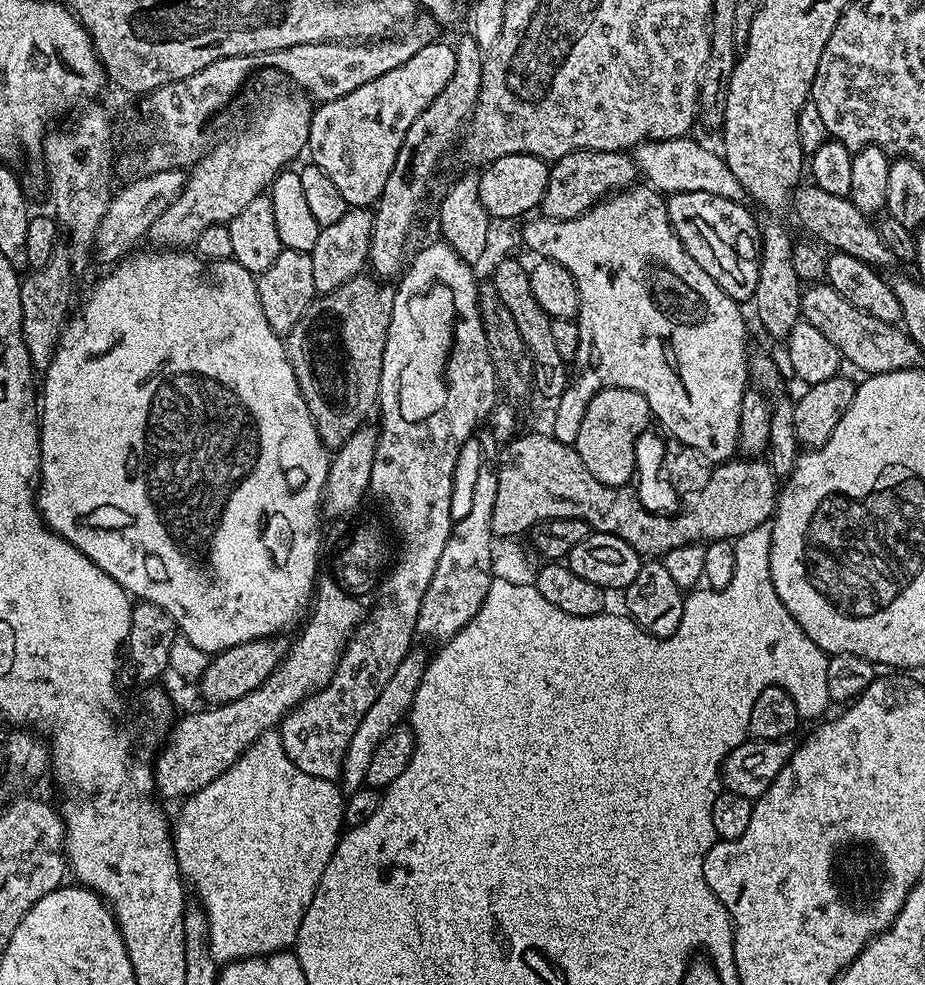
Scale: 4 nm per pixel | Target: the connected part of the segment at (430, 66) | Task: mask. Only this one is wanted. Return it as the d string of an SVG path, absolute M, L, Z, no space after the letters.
M451 43L422 46L414 58L402 62L402 66L394 66L394 70L382 74L382 78L374 78L374 82L366 82L366 86L358 86L358 90L350 90L350 94L337 100L323 101L313 111L307 155L312 155L309 156L311 163L330 174L348 205L368 208L380 199L386 178L390 178L390 170L394 170L394 158L398 158L402 138L406 138L406 130L410 130L410 122L414 122L414 118L442 94L442 86L450 82L455 53Z

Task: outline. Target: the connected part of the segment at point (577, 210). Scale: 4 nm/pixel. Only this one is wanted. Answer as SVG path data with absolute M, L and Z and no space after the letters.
M583 148L577 152L566 154L562 158L558 158L549 167L546 194L542 194L539 211L541 213L545 212L548 215L545 217L552 222L563 222L570 218L578 218L586 210L596 207L609 194L617 190L631 189L637 183L635 180L638 180L638 169L635 159L627 151L599 152L598 150Z

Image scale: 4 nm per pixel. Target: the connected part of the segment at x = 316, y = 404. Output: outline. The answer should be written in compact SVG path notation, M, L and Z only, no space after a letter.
M361 274L338 286L338 290L317 295L306 314L286 333L298 390L302 390L320 441L329 450L339 449L355 431L365 427L364 419L371 412L373 415L380 398L382 352L390 326L393 293L384 284L387 283Z

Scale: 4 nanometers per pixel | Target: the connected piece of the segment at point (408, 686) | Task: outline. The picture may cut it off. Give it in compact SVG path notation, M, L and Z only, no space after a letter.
M420 646L413 647L412 651L406 654L406 658L402 658L402 662L398 662L398 670L394 670L390 682L386 682L382 694L378 694L378 698L374 698L374 706L370 706L370 710L366 710L366 714L362 714L362 722L358 722L358 730L354 730L354 738L350 738L346 758L342 760L340 767L338 784L345 793L356 792L365 787L364 779L366 770L370 768L370 758L374 756L374 750L378 750L378 742L382 742L382 738L386 738L386 734L390 734L390 730L401 727L403 720L400 719L403 716L405 719L411 713L414 694L422 682L422 674L426 670L429 659L429 653L424 653Z

